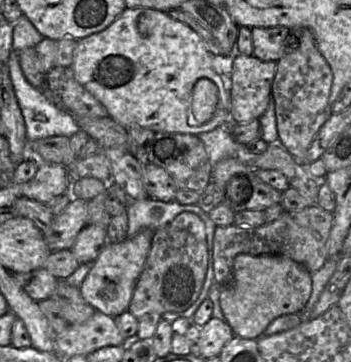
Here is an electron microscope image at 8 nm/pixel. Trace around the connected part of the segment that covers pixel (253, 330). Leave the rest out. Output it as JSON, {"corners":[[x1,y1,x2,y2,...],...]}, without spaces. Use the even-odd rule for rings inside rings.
{"corners":[[238,254,232,278,221,288,219,304,235,337,256,339,276,317,301,311,311,291,311,273,302,264,283,255]]}

